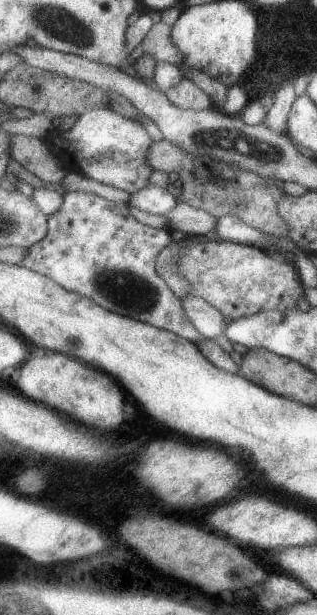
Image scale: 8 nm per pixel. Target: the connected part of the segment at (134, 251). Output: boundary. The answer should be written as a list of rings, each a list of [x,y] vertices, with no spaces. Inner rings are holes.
[[[71,191],[64,194],[64,203],[56,210],[56,213],[49,215],[49,231],[46,237],[27,249],[23,265],[51,277],[70,291],[98,301],[98,305],[102,305],[104,309],[146,321],[200,345],[206,339],[205,335],[188,317],[183,304],[184,299],[170,289],[168,282],[157,270],[160,252],[173,242],[172,230],[166,226],[152,228],[143,225],[134,215],[130,215],[129,204],[129,201],[114,202],[90,192]]]

